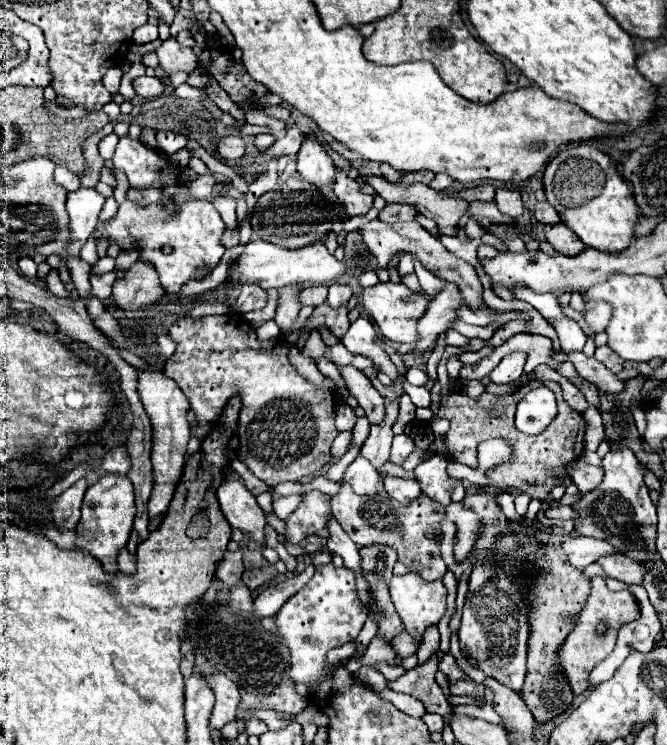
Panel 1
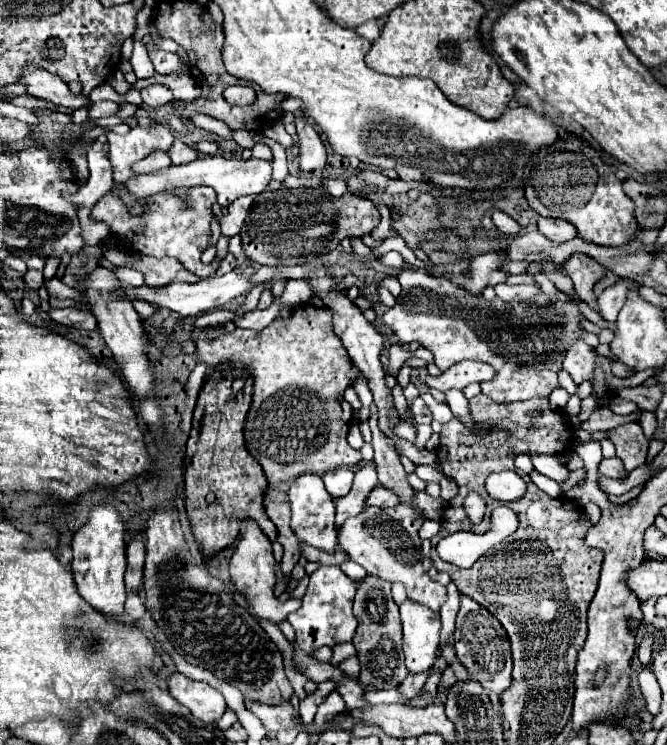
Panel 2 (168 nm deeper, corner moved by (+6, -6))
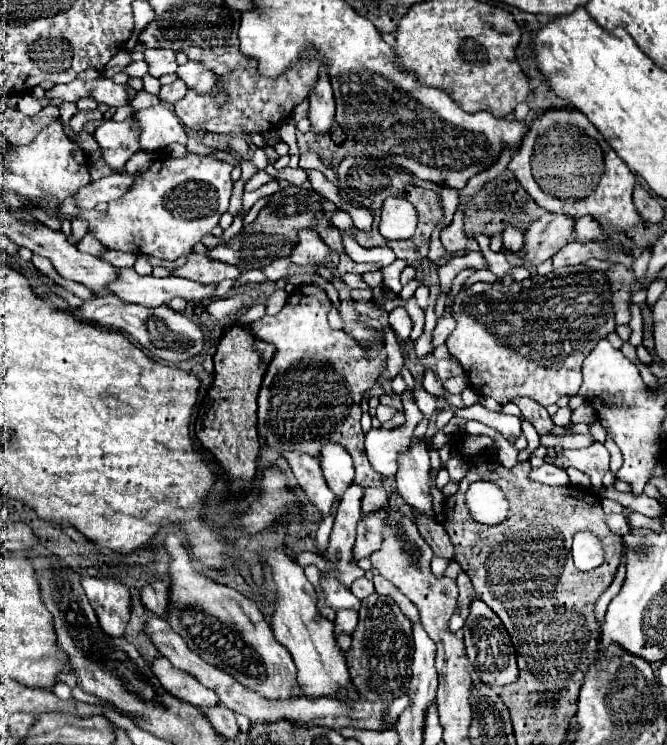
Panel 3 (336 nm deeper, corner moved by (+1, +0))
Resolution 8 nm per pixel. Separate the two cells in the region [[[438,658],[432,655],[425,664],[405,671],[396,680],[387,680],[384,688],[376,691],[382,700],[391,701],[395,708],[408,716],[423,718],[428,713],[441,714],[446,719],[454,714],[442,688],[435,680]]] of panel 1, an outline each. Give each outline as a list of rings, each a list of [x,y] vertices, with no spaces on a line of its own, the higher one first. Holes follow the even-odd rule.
[[[435,654],[432,655],[425,664],[405,671],[396,680],[387,680],[386,686],[394,692],[415,696],[423,702],[427,713],[441,714],[447,719],[454,712],[435,680],[439,663],[437,659]]]
[[[389,688],[378,690],[376,693],[379,697],[382,697],[382,700],[391,701],[395,708],[398,708],[408,716],[423,718],[426,714],[423,702],[415,698],[415,696],[394,692]]]

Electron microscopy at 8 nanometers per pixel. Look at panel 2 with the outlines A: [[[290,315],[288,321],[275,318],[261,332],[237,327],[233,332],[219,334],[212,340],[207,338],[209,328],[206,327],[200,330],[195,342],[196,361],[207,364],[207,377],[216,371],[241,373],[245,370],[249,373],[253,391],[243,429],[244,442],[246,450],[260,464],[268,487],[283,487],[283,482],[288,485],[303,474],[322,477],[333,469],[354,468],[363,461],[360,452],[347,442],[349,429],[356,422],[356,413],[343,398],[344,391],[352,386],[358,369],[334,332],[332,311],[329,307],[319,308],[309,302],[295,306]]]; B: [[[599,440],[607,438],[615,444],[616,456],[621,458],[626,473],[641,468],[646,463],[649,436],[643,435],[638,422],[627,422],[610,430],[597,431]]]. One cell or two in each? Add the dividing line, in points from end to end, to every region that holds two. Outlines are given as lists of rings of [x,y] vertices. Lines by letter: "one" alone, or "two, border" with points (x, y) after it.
A: one
B: one

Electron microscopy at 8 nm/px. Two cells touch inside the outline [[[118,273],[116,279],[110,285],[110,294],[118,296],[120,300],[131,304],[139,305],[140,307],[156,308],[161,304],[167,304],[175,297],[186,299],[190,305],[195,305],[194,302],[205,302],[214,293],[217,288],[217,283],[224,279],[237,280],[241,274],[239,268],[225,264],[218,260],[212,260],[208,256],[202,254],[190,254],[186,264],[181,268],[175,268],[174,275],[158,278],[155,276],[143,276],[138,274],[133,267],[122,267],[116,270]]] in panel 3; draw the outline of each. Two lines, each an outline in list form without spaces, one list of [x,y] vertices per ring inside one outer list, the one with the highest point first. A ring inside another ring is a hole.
[[[191,253],[186,264],[181,268],[175,268],[174,274],[200,284],[217,285],[218,282],[227,278],[236,281],[241,271],[231,264],[212,260],[212,258],[202,254]]]
[[[122,267],[116,270],[118,273],[116,279],[110,285],[110,294],[118,296],[120,300],[131,304],[139,305],[140,307],[156,308],[161,304],[167,304],[175,297],[186,299],[190,305],[195,305],[194,302],[205,302],[209,300],[209,297],[214,293],[217,285],[205,285],[199,282],[193,282],[193,280],[187,280],[181,278],[181,276],[170,275],[168,277],[158,278],[155,276],[143,276],[138,274],[133,267]]]

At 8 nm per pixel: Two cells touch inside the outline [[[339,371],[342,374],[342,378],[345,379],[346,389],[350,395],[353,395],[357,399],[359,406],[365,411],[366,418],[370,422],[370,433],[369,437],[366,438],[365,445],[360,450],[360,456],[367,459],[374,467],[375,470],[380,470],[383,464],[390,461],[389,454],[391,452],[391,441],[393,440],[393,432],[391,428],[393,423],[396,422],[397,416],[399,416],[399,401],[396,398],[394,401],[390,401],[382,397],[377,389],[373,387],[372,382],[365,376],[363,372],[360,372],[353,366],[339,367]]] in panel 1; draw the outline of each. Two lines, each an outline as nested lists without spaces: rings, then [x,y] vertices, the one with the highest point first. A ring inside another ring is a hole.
[[[351,365],[338,369],[342,378],[345,379],[346,389],[348,389],[350,395],[357,399],[357,403],[365,411],[370,425],[384,423],[386,416],[385,398],[377,392],[369,378]]]
[[[384,399],[386,404],[386,416],[384,423],[370,425],[369,437],[366,438],[365,445],[360,450],[360,456],[367,459],[375,470],[380,470],[383,464],[390,461],[389,454],[391,452],[391,441],[393,440],[393,432],[391,428],[399,416],[399,401]]]

